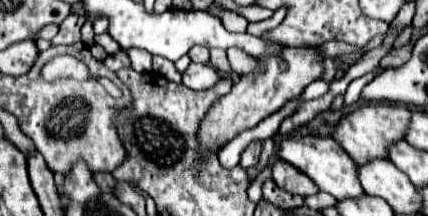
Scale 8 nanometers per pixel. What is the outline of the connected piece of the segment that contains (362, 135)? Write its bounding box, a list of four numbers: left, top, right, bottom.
[331,104,409,164]

